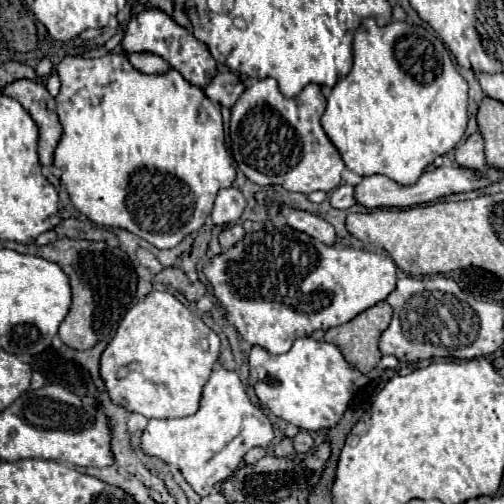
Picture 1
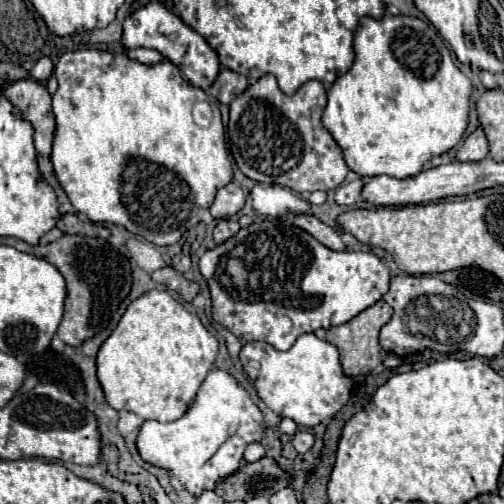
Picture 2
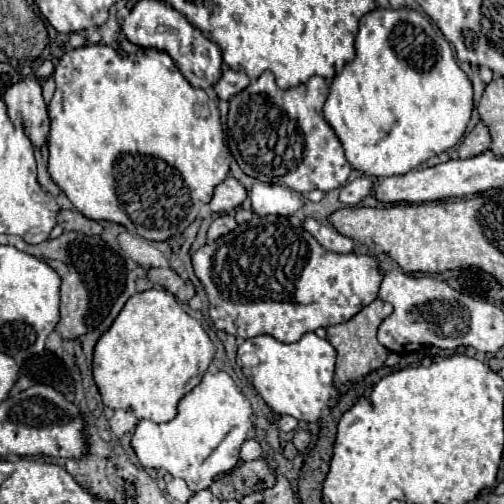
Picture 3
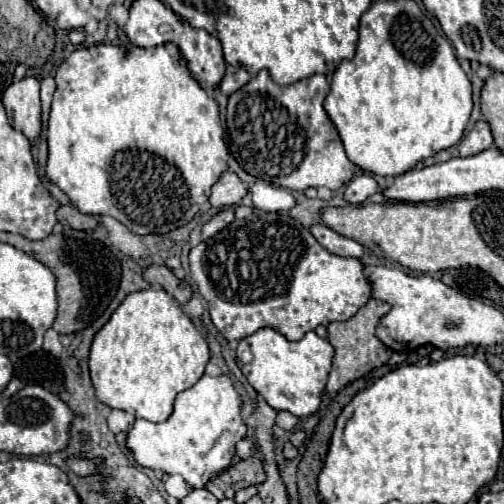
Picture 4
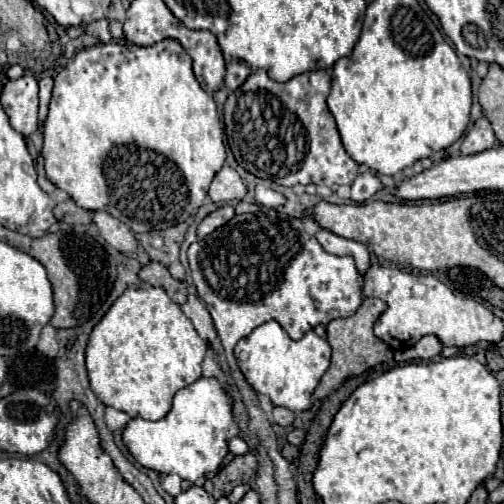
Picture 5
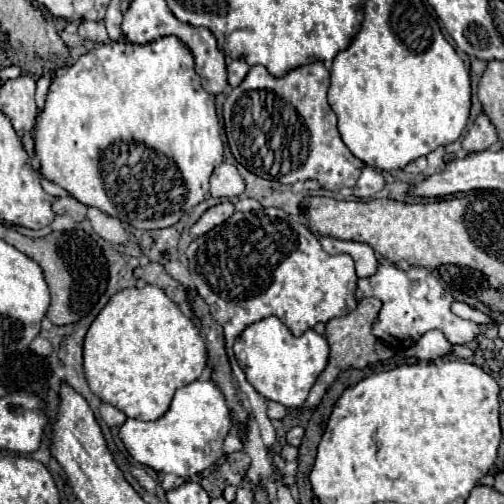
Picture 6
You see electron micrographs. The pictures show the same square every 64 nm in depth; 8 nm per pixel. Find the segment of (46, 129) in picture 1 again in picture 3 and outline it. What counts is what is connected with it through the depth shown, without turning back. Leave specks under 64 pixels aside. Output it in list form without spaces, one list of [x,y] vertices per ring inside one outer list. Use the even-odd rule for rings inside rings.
[[[24,78],[8,92],[4,94],[4,102],[8,106],[8,112],[16,112],[18,120],[32,140],[36,148],[46,144],[48,128],[50,128],[50,118],[48,118],[48,108],[42,98],[42,88],[36,78]]]

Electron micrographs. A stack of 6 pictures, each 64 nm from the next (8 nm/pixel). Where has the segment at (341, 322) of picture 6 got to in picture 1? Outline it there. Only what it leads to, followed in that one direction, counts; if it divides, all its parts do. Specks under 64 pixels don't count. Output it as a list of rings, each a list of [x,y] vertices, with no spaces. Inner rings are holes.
[[[380,302],[360,316],[352,318],[348,324],[326,330],[324,340],[336,344],[350,366],[362,374],[370,372],[382,358],[378,350],[380,334],[388,328],[392,318],[392,308],[388,302]]]

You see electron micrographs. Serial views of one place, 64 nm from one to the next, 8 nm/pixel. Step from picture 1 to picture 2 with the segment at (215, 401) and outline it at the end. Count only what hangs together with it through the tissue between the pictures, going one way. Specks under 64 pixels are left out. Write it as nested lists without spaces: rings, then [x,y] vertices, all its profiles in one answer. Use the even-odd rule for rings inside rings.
[[[212,370],[182,418],[166,424],[146,420],[140,426],[136,448],[144,462],[174,472],[194,496],[200,496],[204,490],[214,490],[218,480],[236,472],[244,448],[260,442],[262,436],[262,414],[248,392],[226,370]]]

